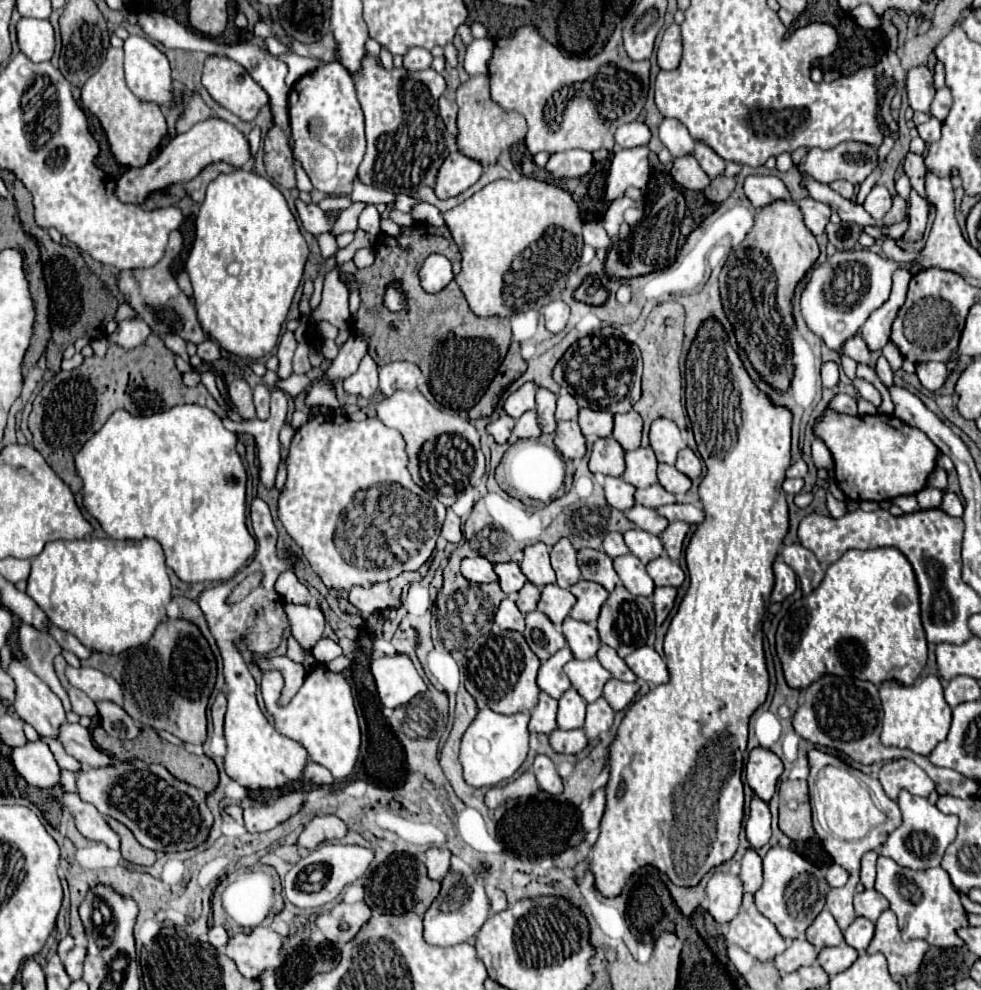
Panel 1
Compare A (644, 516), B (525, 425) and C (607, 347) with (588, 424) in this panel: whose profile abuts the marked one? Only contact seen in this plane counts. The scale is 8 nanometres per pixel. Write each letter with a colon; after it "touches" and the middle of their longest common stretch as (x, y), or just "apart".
A: apart
B: apart
C: touches (598, 410)

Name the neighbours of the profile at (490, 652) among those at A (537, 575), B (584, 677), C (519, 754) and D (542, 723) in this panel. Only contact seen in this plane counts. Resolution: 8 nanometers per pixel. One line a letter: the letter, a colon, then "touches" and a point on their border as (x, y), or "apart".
A: apart
B: apart
C: touches (501, 713)
D: touches (537, 703)

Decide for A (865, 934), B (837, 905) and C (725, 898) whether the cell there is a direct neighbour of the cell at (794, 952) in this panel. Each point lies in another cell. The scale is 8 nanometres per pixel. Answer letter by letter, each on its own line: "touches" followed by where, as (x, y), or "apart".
A: apart
B: apart
C: apart

